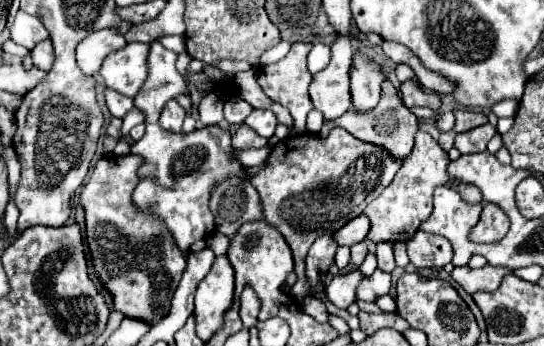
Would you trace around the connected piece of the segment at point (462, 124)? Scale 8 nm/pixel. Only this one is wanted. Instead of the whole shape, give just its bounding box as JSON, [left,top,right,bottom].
[455,110,487,132]

